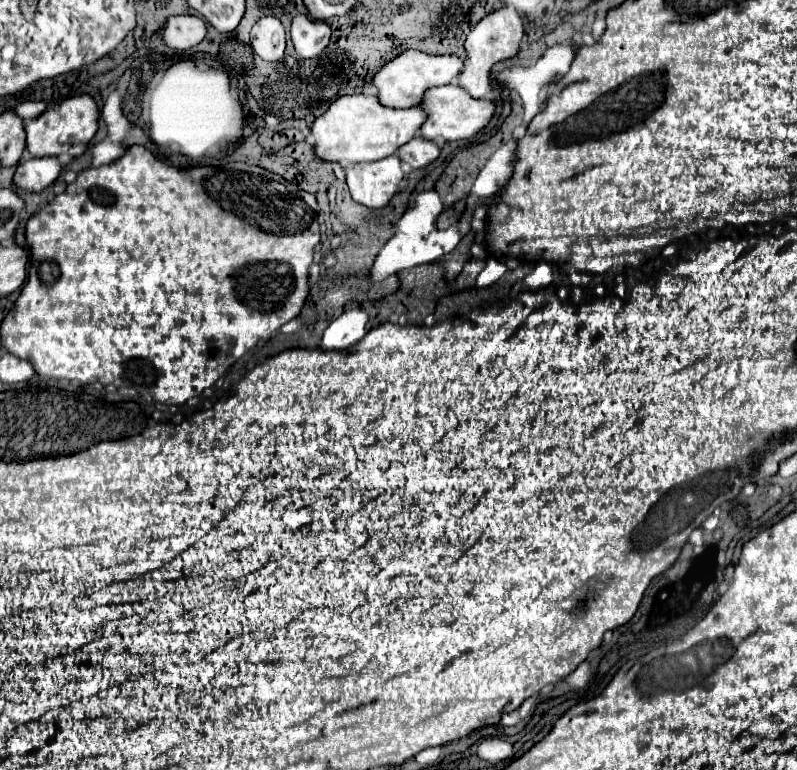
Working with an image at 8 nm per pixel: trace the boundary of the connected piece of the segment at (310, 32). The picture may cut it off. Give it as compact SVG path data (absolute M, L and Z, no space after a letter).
M298 15L292 21L290 37L296 53L304 59L312 59L320 55L320 51L330 43L330 35L332 29L324 21L312 21L306 15Z

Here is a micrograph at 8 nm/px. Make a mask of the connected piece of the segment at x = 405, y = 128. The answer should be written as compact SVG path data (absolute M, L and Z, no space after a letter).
M344 95L330 103L330 107L312 123L310 131L314 137L314 153L322 161L340 165L380 161L390 157L418 135L426 115L420 107L412 109L390 109L378 103L376 95Z

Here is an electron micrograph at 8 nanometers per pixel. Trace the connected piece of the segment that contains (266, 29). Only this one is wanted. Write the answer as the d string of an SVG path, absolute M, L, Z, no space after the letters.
M262 17L252 27L252 49L266 61L278 61L284 55L284 25L276 17Z

